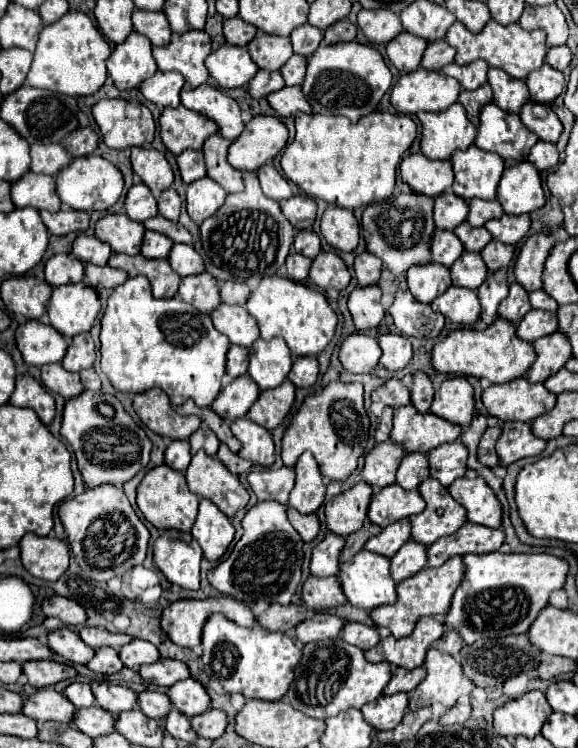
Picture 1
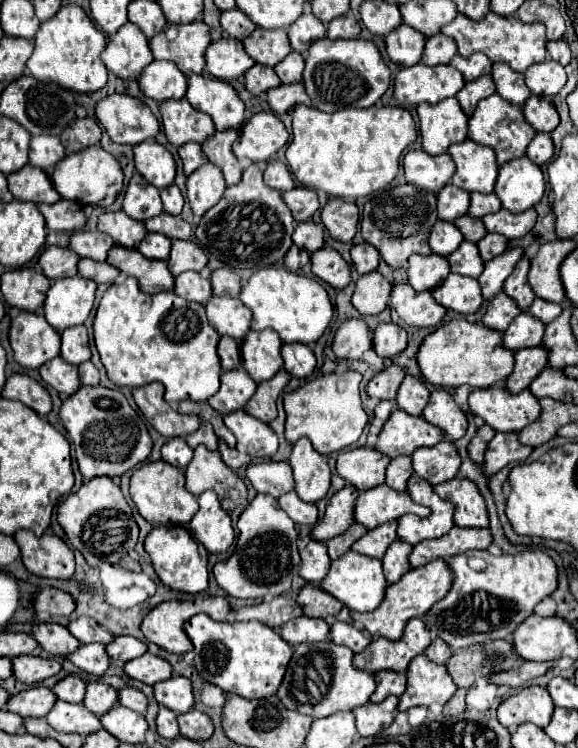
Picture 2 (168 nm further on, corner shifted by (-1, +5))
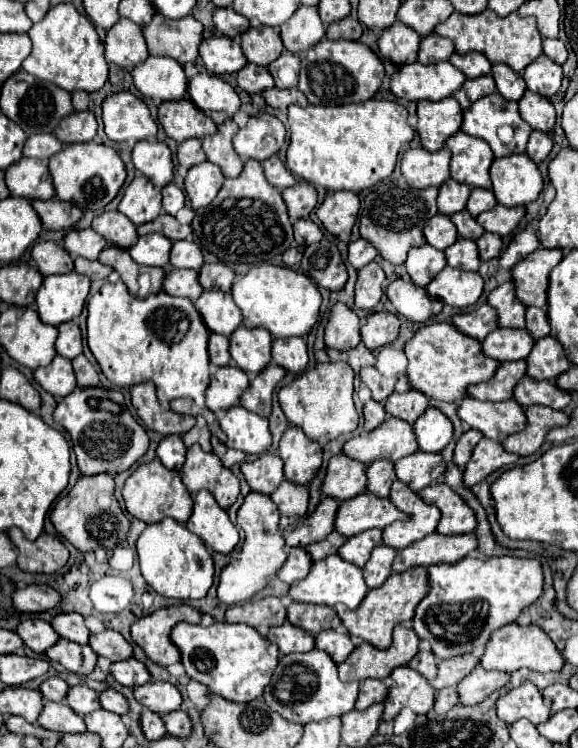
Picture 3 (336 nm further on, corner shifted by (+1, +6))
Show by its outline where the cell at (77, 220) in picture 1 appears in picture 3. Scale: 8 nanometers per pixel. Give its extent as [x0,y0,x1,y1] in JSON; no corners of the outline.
[33,198,83,230]

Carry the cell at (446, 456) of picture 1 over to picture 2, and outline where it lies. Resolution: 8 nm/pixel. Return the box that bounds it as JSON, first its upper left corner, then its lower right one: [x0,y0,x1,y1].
[411,441,461,485]

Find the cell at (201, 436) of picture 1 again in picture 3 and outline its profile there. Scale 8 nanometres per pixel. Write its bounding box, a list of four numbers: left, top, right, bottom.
[181,416,211,450]

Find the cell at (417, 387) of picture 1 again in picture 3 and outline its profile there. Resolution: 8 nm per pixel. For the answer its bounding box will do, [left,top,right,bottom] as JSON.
[383,390,429,424]

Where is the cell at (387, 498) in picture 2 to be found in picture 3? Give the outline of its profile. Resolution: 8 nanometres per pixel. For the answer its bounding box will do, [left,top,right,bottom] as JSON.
[335,492,407,538]

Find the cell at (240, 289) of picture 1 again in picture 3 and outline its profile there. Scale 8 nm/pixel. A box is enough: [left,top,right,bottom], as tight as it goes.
[199,264,233,292]

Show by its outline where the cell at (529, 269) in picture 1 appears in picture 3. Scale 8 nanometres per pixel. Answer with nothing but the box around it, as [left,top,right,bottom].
[487,280,525,328]

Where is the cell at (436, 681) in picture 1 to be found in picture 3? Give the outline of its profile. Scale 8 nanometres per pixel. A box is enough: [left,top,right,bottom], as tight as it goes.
[383,666,435,720]

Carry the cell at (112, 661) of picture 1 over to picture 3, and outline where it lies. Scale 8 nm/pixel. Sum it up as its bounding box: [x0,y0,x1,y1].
[45,640,97,676]

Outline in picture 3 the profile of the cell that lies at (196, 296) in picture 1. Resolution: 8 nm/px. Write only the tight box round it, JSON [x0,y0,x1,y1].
[163,268,203,302]

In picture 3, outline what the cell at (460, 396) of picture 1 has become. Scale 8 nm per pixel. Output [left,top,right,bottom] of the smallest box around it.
[413,408,453,452]

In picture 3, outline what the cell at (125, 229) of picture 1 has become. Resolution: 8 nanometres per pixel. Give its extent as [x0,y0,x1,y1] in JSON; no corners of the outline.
[93,212,137,248]

